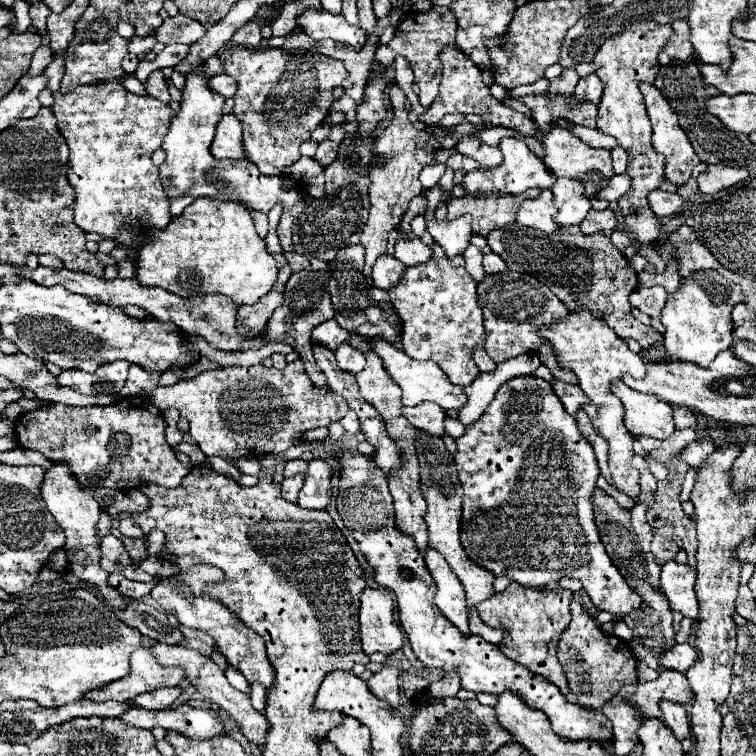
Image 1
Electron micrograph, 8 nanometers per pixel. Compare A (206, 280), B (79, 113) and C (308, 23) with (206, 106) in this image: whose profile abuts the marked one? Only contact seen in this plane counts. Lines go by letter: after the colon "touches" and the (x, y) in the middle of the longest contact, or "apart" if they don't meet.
A: touches (210, 198)
B: touches (164, 192)
C: apart

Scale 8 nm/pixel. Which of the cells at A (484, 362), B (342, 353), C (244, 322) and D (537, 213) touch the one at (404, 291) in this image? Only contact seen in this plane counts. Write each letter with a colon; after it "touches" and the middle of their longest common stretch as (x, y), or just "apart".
A: touches (475, 361)
B: apart
C: apart
D: apart

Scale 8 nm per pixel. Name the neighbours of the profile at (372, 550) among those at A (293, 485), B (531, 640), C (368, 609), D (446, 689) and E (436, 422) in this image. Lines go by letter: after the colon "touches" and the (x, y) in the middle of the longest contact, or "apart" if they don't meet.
A: apart
B: touches (533, 672)
C: touches (395, 608)
D: touches (454, 674)
E: apart

